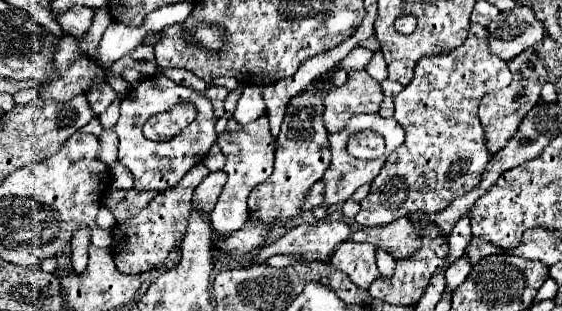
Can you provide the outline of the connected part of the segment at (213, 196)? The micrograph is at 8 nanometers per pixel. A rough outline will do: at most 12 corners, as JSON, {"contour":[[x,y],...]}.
{"contour":[[211,172],[193,192],[193,210],[209,214],[225,186],[225,172]]}

